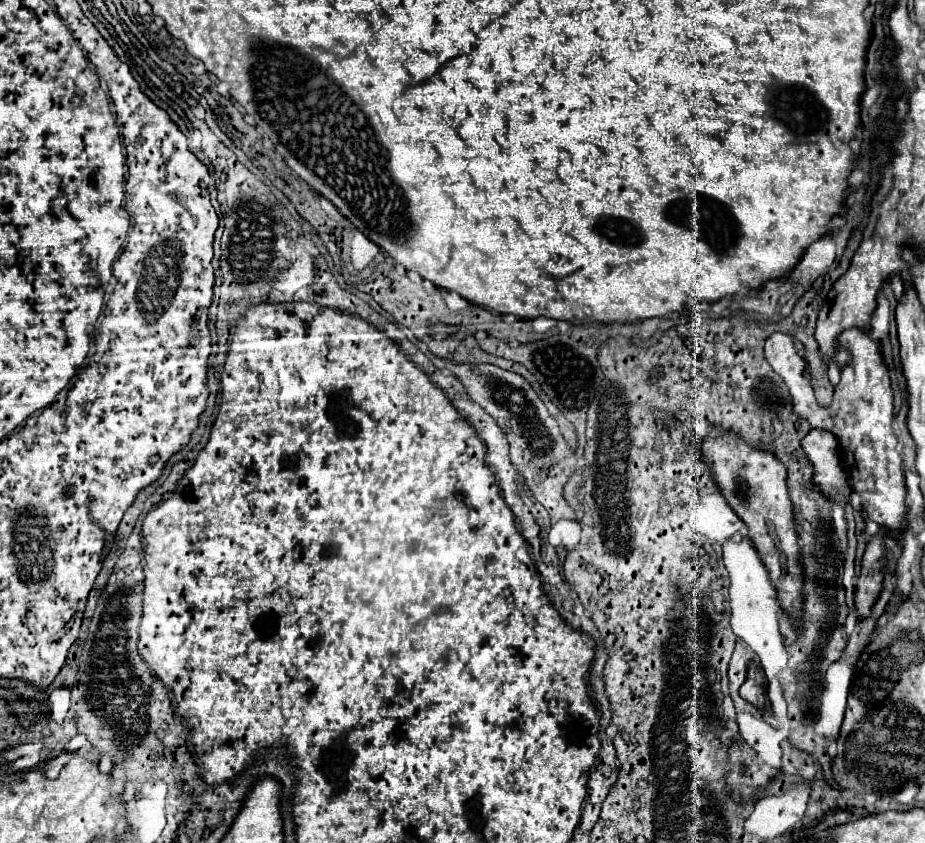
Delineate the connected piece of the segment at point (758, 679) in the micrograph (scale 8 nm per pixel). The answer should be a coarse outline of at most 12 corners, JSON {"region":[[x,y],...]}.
{"region":[[749,667],[741,697],[763,709],[767,705],[765,677]]}

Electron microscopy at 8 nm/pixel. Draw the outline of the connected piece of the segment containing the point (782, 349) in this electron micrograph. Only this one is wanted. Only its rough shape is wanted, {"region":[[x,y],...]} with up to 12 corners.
{"region":[[773,333],[765,357],[793,399],[815,401],[789,335]]}

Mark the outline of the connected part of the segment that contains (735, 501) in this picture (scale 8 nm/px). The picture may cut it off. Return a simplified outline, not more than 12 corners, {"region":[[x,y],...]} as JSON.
{"region":[[737,435],[701,453],[781,607],[801,609],[787,471]]}

